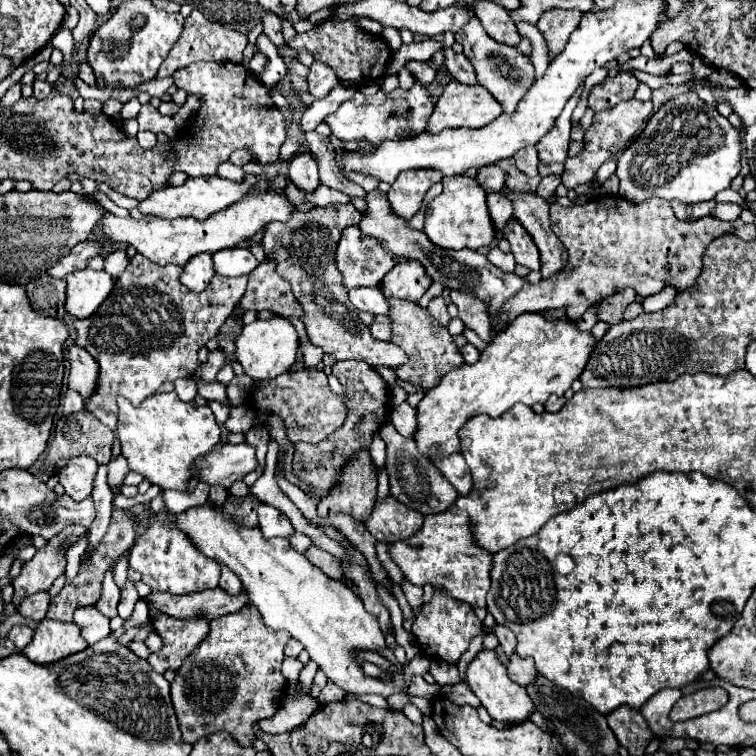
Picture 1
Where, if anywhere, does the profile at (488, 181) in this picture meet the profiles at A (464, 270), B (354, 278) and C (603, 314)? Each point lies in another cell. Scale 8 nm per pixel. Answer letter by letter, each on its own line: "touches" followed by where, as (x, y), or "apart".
A: apart
B: apart
C: apart

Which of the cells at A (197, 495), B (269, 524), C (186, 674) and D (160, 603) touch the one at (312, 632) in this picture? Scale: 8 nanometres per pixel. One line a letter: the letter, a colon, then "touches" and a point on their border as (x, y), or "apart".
A: touches (191, 539)
B: touches (272, 536)
C: touches (265, 623)
D: touches (247, 593)

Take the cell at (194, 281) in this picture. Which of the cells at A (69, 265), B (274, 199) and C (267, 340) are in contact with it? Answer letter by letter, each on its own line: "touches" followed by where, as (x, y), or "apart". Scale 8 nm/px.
A: apart
B: touches (195, 255)
C: apart

